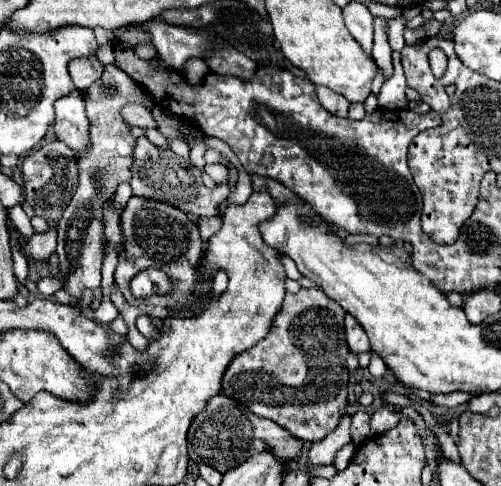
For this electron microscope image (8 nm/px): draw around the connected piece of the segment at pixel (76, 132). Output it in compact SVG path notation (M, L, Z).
M78 90L56 102L54 134L60 142L66 142L74 154L88 150L88 118L84 112L84 100Z

